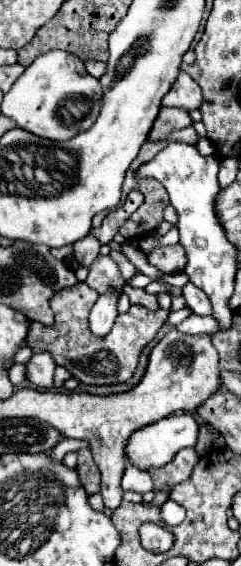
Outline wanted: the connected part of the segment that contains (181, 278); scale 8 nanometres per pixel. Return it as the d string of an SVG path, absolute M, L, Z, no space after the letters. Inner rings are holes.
M186 272L160 274L160 280L162 280L164 284L170 284L170 286L176 286L176 288L182 288L182 286L188 282L188 274L186 274Z

